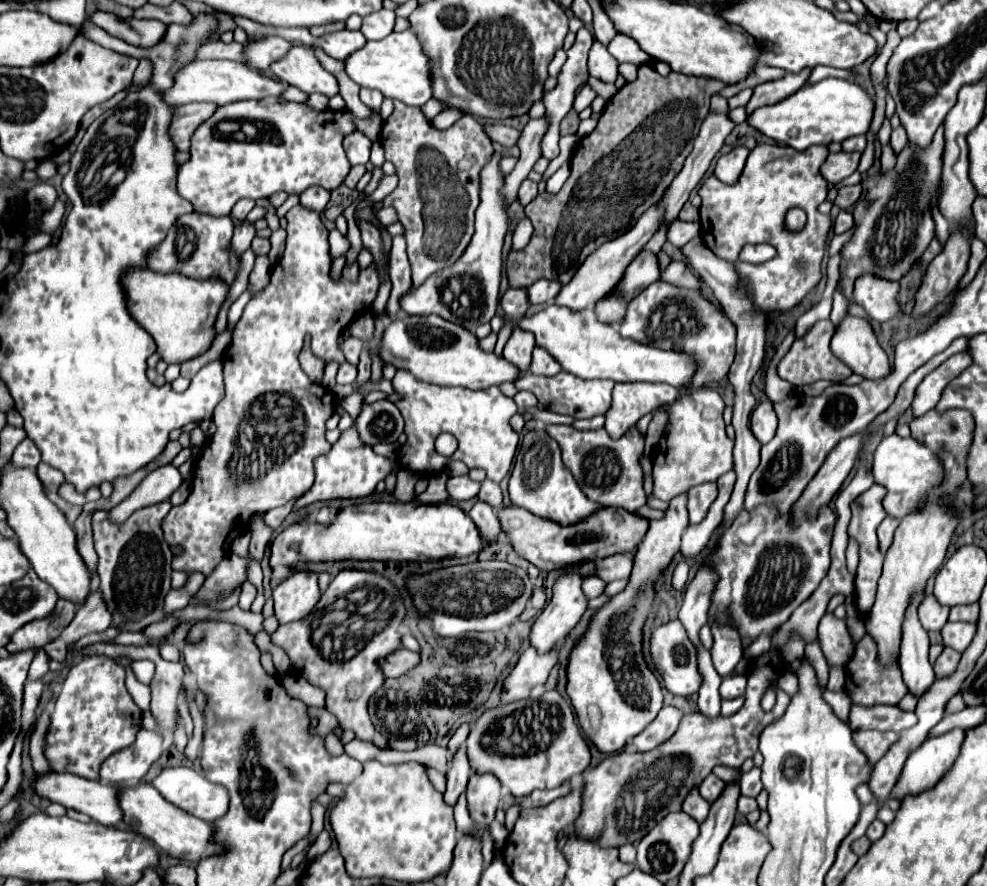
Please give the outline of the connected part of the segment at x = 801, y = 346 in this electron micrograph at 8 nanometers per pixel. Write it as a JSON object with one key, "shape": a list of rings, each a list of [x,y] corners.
{"shape":[[[828,320],[817,322],[809,331],[798,341],[794,341],[792,349],[786,353],[786,357],[778,365],[778,375],[780,379],[800,387],[814,383],[818,379],[846,379],[852,375],[848,365],[844,365],[830,349],[830,341],[835,332],[835,326]]]}

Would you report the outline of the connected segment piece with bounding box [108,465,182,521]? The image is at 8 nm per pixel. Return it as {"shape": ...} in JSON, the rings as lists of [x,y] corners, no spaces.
{"shape":[[[172,465],[158,467],[158,469],[150,471],[142,479],[142,483],[122,503],[118,503],[108,515],[112,521],[124,521],[136,509],[142,509],[142,507],[168,499],[180,487],[180,483],[182,483],[182,477],[176,467],[172,467]]]}

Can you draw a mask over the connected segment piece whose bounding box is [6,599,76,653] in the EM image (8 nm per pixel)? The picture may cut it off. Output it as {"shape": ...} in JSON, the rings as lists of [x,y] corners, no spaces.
{"shape":[[[58,599],[54,611],[48,617],[36,619],[32,623],[26,623],[20,629],[16,629],[16,633],[10,637],[6,649],[10,653],[16,653],[22,649],[44,647],[48,641],[52,641],[60,635],[60,631],[72,621],[74,613],[76,613],[76,607],[72,607],[64,599]]]}

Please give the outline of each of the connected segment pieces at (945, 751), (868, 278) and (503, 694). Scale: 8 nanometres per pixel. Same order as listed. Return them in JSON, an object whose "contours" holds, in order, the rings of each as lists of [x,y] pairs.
{"contours":[[[[944,733],[924,741],[904,763],[890,797],[902,801],[906,795],[920,795],[932,789],[954,765],[964,743],[964,733]]],[[[864,273],[854,281],[852,299],[866,311],[870,319],[884,323],[896,315],[896,301],[894,301],[896,289],[898,289],[896,281]]],[[[532,647],[526,649],[518,663],[512,667],[512,671],[504,677],[502,689],[500,689],[500,699],[502,703],[512,703],[518,699],[526,699],[528,691],[536,683],[544,683],[550,669],[558,661],[558,649],[552,653],[538,655]]]]}

